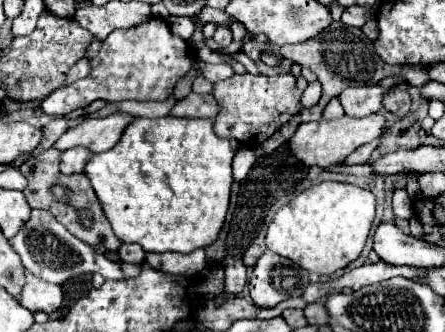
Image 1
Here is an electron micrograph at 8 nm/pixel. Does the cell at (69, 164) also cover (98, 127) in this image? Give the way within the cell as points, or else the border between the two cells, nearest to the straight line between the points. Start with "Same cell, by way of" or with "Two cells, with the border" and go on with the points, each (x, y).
Two cells, with the border (62, 153), (65, 152), (65, 150), (70, 150), (76, 147), (88, 148), (92, 153)

